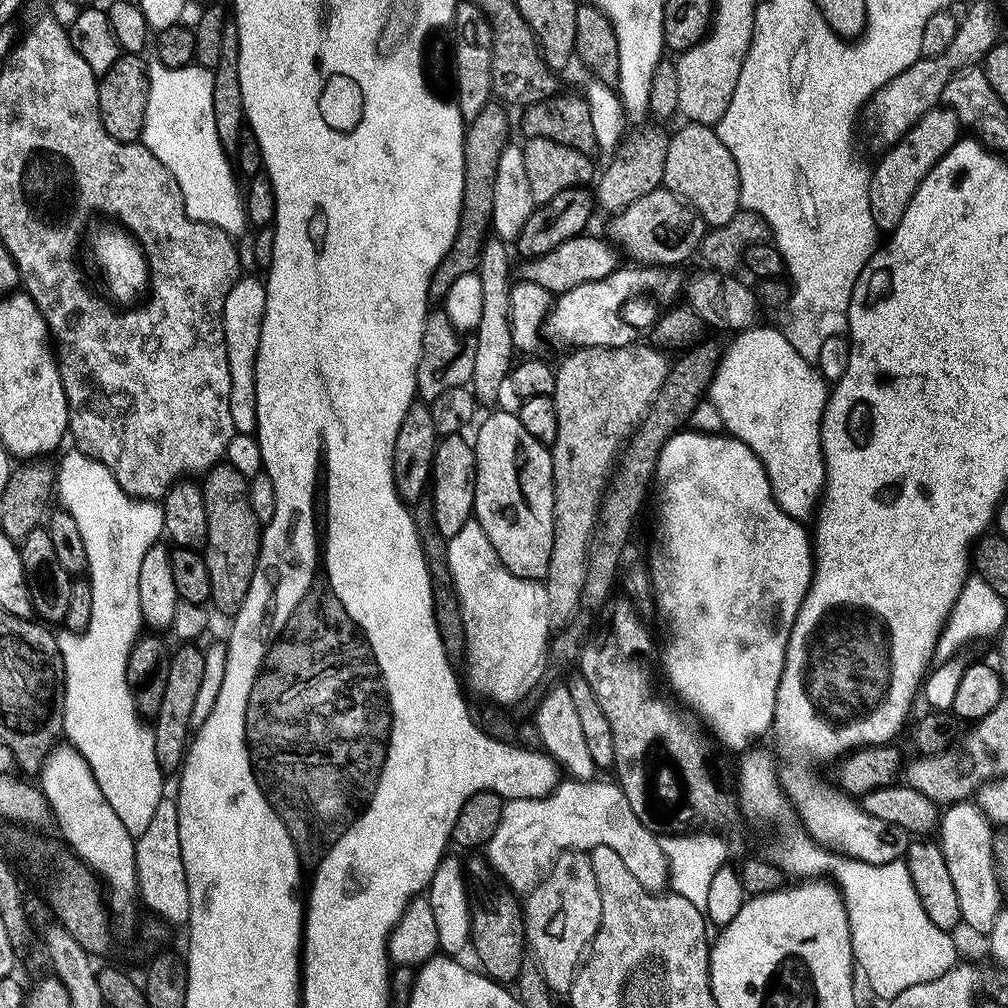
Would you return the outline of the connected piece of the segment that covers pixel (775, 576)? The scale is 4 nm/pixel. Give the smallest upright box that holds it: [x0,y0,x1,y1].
[650,430,814,750]

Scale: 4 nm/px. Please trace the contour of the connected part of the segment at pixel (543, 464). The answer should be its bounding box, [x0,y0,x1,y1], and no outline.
[474,412,554,581]

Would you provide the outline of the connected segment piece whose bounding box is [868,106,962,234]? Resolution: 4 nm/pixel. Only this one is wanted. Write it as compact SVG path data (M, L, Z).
M945 106L931 108L913 128L903 136L897 144L891 145L888 152L876 168L871 169L868 181L870 194L870 214L874 214L874 222L881 233L890 234L902 222L902 214L906 214L906 206L910 206L910 198L918 190L922 178L930 174L930 170L961 139L962 125L951 109Z

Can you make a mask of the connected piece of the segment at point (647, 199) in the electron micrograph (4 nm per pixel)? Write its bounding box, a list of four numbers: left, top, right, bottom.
[607,186,706,266]

